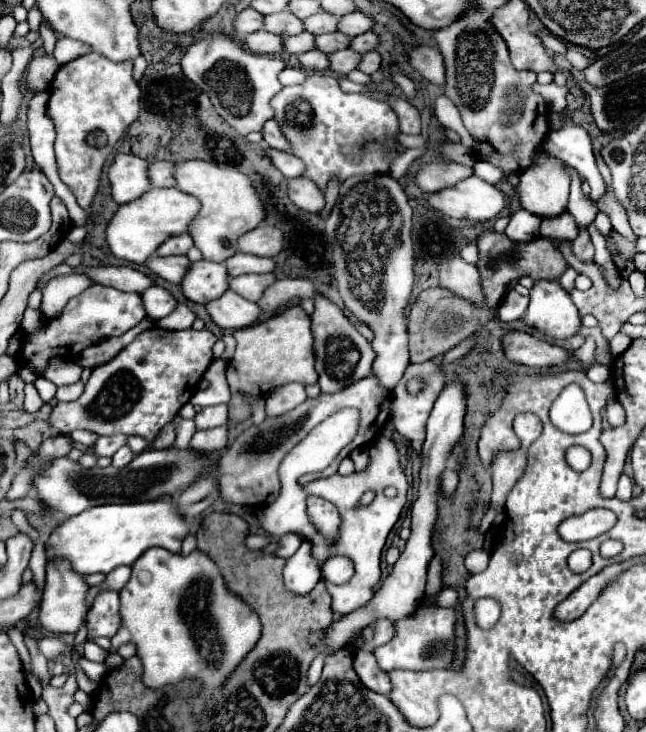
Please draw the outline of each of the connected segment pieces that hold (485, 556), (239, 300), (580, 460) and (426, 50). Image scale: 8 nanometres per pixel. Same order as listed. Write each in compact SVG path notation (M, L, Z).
M484 549L471 551L465 559L465 567L471 574L484 571L489 563L490 555Z
M226 291L220 299L210 301L206 309L212 321L222 329L244 329L248 325L254 325L262 313L256 303L232 291Z
M572 446L566 451L567 463L576 471L587 469L591 463L590 452L582 446Z
M418 45L410 51L410 63L412 67L430 83L444 85L444 59L440 57L440 51L428 45Z

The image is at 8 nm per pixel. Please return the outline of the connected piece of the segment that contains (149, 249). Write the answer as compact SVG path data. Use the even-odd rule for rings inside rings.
M176 187L170 189L150 189L144 197L122 205L106 229L106 241L112 253L120 259L128 259L132 263L146 263L154 251L174 235L188 233L190 223L200 211L200 201Z

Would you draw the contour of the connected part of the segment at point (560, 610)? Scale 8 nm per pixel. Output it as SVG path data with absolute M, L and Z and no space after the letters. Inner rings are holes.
M628 561L618 563L618 565L610 565L604 571L600 571L598 575L590 577L568 599L564 599L556 607L556 619L560 619L560 621L574 621L574 619L578 619L592 605L592 601L600 595L600 591L604 589L604 585L612 583L626 569L628 569Z

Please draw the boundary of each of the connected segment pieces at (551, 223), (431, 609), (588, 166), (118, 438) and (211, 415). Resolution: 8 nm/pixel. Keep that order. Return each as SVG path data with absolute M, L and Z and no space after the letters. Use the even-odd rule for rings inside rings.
M564 211L556 217L544 217L542 225L540 225L540 235L552 237L552 239L574 241L578 235L578 225L576 225L574 217L568 211Z
M424 601L418 611L402 621L396 621L396 637L374 649L374 657L382 671L390 673L394 669L410 671L428 671L428 669L446 669L452 663L454 655L454 609L442 609Z
M568 125L558 131L550 131L542 145L546 151L550 151L552 155L560 157L570 167L574 167L590 183L594 201L598 201L604 195L606 185L594 161L592 139L584 127Z
M112 435L112 437L100 437L98 443L94 445L94 455L96 457L112 457L122 445L126 445L128 437L124 435Z
M214 405L214 407L204 407L200 413L196 413L194 423L196 429L212 429L212 427L220 427L226 425L228 421L228 407L226 405Z

